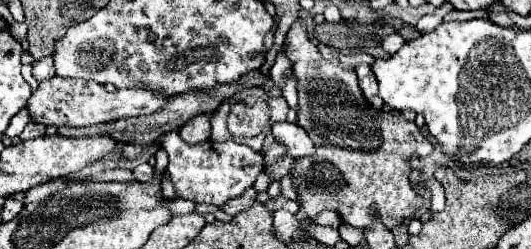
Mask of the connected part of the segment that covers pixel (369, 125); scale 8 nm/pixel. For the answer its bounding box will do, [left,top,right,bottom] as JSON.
[283,18,433,230]

